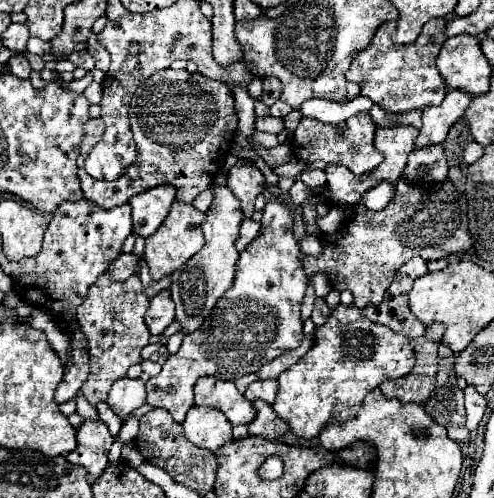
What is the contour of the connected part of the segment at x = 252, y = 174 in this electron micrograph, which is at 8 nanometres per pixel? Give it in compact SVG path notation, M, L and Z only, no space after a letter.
M236 165L228 171L228 183L232 193L242 201L244 217L252 217L254 213L254 199L264 191L264 175L260 169L250 165Z

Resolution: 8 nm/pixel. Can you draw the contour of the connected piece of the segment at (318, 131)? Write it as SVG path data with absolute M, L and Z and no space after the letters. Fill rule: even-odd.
M368 113L352 115L344 125L338 127L326 125L318 119L304 117L296 129L296 135L292 137L292 149L296 151L296 157L302 159L304 163L334 161L334 163L344 163L356 175L364 175L376 169L384 159L384 155L374 147L374 133L376 133L376 125L372 123Z

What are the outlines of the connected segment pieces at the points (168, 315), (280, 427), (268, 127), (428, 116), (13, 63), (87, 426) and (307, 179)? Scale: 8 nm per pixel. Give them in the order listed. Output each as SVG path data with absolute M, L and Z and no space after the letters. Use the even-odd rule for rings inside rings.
M162 291L160 295L156 295L156 299L150 301L150 307L144 315L144 321L146 321L150 335L162 335L162 331L174 321L170 291Z
M254 399L252 405L256 409L256 419L248 425L250 435L260 435L268 441L276 441L288 431L288 425L274 413L272 405L268 405L260 399Z
M266 117L266 119L256 119L256 131L268 131L268 133L282 133L284 131L284 121Z
M464 89L448 91L444 101L438 107L422 109L422 129L416 139L416 147L426 147L434 143L442 143L448 135L448 129L464 115L472 101L472 95Z
M16 55L16 57L12 57L10 61L8 61L8 67L10 67L10 71L16 75L16 77L20 77L20 79L28 79L30 77L30 65L28 65L28 59L24 57L24 55Z
M84 421L76 429L76 449L66 455L74 465L82 465L88 471L88 481L98 479L108 465L108 451L114 443L108 427L100 421Z
M304 169L300 173L300 179L310 187L310 189L320 189L326 185L326 173L320 169Z

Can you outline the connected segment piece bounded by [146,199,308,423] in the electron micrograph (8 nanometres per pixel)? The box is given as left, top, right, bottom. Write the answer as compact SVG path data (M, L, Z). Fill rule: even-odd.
M270 199L264 205L262 215L262 227L258 231L258 237L240 253L240 259L236 263L236 275L234 285L218 299L212 313L204 319L204 323L190 335L184 337L182 347L176 355L170 355L168 361L162 365L160 375L152 377L146 383L146 403L150 407L166 409L174 421L182 423L186 417L186 411L194 405L194 383L200 377L218 377L226 381L236 381L244 375L258 373L266 363L280 357L288 349L296 349L302 343L302 319L300 319L300 305L302 297L308 285L308 279L304 275L302 263L298 259L300 249L296 245L294 233L294 215L280 199Z

